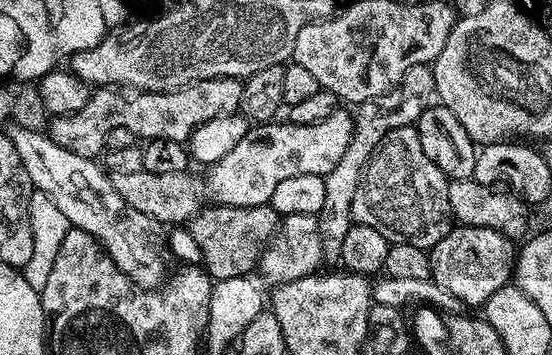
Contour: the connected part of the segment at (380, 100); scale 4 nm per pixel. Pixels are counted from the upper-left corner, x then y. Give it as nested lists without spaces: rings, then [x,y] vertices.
[[[411,63],[393,88],[357,105],[354,133],[348,142],[348,150],[344,150],[344,158],[340,158],[340,162],[336,162],[333,170],[324,177],[324,206],[318,211],[317,218],[322,235],[322,250],[327,261],[337,261],[341,257],[346,235],[354,218],[354,199],[362,181],[362,169],[370,161],[376,146],[380,146],[380,142],[392,130],[417,125],[419,114],[424,106],[431,103],[434,95],[433,67],[426,65],[425,68],[422,64]]]

